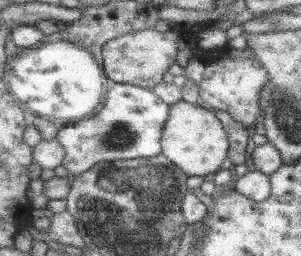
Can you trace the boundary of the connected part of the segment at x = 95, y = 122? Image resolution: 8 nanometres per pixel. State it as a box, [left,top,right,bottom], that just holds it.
[58,83,169,177]

